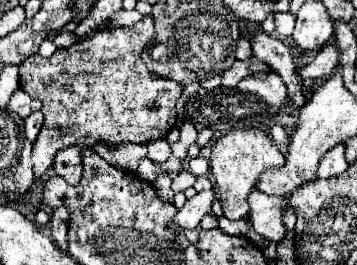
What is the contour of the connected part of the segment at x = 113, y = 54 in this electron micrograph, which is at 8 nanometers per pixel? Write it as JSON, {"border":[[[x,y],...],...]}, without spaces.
{"border":[[[144,16],[140,22],[136,22],[132,28],[102,28],[92,38],[82,38],[70,48],[56,50],[54,56],[42,58],[40,54],[34,54],[18,66],[20,76],[20,88],[26,90],[32,98],[42,100],[42,114],[44,114],[44,126],[34,142],[32,150],[32,162],[34,162],[34,174],[36,178],[44,176],[46,170],[52,166],[56,152],[68,146],[120,146],[120,144],[146,144],[150,140],[166,138],[166,134],[174,128],[176,122],[176,102],[180,98],[182,86],[160,78],[146,70],[146,66],[140,60],[142,48],[148,44],[148,40],[154,36],[154,24],[152,16]]]}

